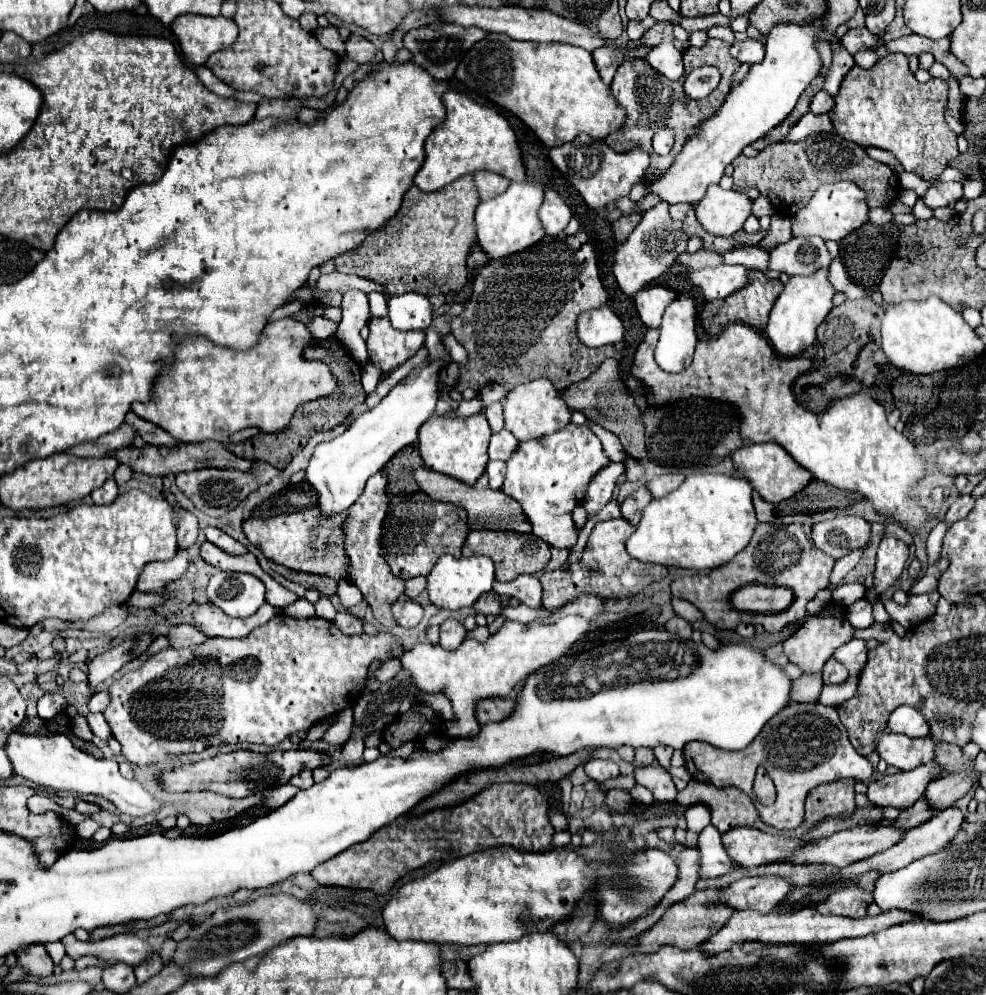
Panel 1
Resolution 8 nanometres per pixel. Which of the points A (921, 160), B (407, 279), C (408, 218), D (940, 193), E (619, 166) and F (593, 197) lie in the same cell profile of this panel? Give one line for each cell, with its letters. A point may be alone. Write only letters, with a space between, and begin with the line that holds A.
A
B C
D
E F

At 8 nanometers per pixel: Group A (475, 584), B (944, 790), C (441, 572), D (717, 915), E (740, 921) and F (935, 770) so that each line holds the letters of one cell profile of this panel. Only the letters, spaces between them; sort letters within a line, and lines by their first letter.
A C
B
D
E
F

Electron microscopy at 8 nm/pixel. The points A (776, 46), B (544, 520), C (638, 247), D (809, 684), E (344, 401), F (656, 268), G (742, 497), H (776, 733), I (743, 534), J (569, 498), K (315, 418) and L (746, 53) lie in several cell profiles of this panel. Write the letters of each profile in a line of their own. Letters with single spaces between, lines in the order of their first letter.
A
B J
C F
D
E K
G I
H
L

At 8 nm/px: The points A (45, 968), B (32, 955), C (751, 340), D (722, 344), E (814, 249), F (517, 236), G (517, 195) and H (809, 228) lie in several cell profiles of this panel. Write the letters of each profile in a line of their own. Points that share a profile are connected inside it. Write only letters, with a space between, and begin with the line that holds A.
A B
C D
E
F G
H

